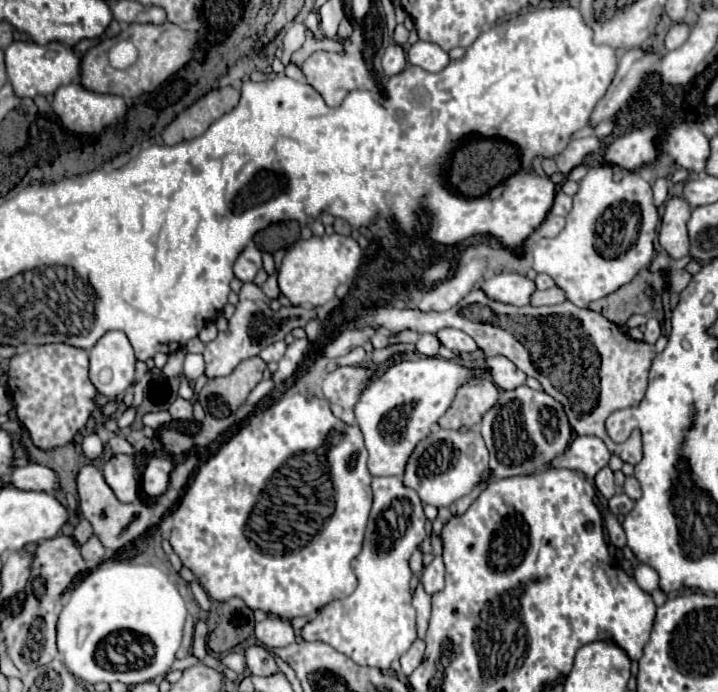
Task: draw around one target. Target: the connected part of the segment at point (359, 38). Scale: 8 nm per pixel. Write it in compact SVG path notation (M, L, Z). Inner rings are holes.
M355 27L353 35L349 39L341 41L345 47L345 53L329 53L329 51L315 51L311 57L305 59L303 73L307 77L307 83L313 85L323 97L327 105L339 105L351 91L355 89L373 89L375 81L371 71L367 69L363 61L363 29Z

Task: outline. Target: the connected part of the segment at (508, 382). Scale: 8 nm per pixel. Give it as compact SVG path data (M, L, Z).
M487 357L485 359L489 369L491 369L491 377L493 377L493 383L503 389L503 391L511 391L511 389L517 389L521 385L525 385L525 379L527 375L517 369L507 357Z

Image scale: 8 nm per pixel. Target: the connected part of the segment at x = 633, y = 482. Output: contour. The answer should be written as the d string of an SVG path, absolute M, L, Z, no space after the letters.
M625 477L625 483L623 483L623 491L627 497L631 497L633 501L637 497L641 497L641 487L637 485L637 479L635 477Z

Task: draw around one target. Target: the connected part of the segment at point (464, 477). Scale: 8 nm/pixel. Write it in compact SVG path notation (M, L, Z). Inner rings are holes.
M433 429L425 439L421 439L401 475L401 483L415 489L425 505L449 507L459 497L473 491L479 483L481 473L489 467L489 451L483 443L479 431L453 431L453 429Z

